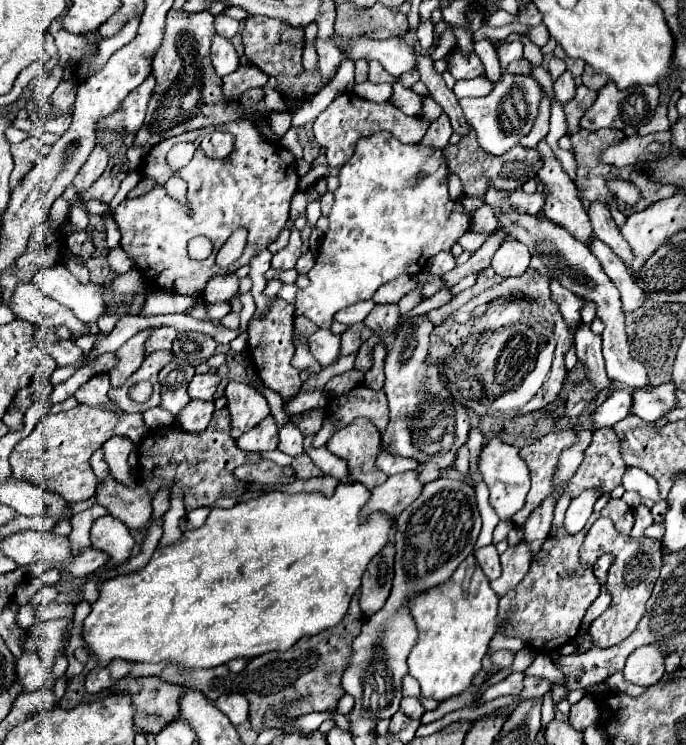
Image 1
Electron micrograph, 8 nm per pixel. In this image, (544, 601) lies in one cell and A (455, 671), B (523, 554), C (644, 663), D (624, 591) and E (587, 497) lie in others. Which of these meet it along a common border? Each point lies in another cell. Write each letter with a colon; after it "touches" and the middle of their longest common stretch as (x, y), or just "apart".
A: touches (497, 613)
B: touches (521, 580)
C: apart
D: touches (589, 530)
E: touches (581, 530)

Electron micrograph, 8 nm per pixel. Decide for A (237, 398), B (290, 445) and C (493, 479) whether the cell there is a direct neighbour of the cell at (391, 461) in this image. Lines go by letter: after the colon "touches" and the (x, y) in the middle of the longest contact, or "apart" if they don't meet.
A: apart
B: apart
C: apart

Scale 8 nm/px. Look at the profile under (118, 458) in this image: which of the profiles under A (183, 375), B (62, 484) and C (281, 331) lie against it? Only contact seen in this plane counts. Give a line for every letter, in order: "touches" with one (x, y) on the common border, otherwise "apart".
A: apart
B: touches (116, 435)
C: apart

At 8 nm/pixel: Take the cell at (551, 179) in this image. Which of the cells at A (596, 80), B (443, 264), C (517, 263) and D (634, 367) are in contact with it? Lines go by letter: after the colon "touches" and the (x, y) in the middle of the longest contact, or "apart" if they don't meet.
A: apart
B: apart
C: apart
D: touches (565, 229)

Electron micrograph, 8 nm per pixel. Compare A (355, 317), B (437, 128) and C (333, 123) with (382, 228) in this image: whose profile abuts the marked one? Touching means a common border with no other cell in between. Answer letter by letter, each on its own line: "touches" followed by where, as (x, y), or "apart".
A: touches (350, 305)
B: touches (431, 145)
C: touches (372, 133)

